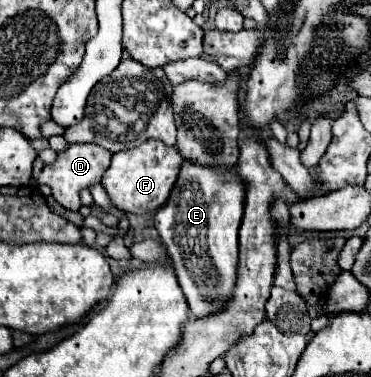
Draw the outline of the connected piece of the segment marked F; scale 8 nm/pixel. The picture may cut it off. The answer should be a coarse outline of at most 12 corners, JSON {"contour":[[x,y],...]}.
{"contour":[[150,139],[114,153],[102,185],[118,209],[154,213],[184,159]]}

